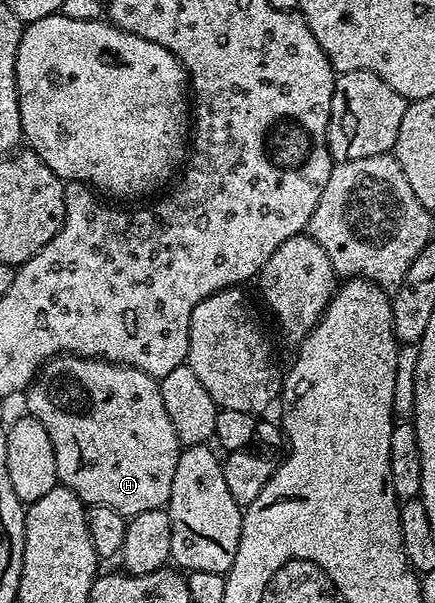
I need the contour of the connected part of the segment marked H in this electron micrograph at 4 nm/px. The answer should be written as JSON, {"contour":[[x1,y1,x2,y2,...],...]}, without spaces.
{"contour":[[64,355,53,358,40,369,27,386,26,397,26,412,35,417,37,423,49,431,49,439,53,439,59,484,76,493,84,505,113,507,113,511,128,519,166,506,173,491,173,475,177,471,181,446,173,423,169,423,165,405,161,403,156,378,128,365]]}

